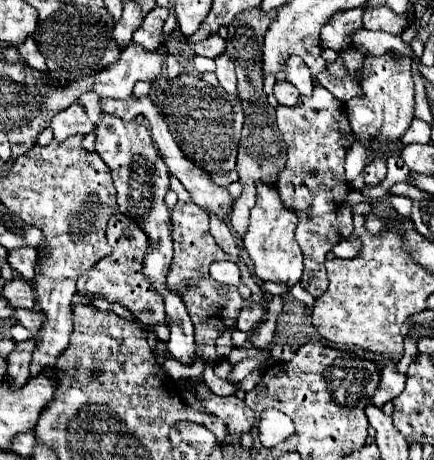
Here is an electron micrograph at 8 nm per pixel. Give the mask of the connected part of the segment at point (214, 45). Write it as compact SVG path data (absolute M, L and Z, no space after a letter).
M211 34L207 40L203 42L197 42L193 46L195 54L199 56L207 56L207 58L217 58L217 54L223 54L225 52L225 40L219 36L219 34Z

